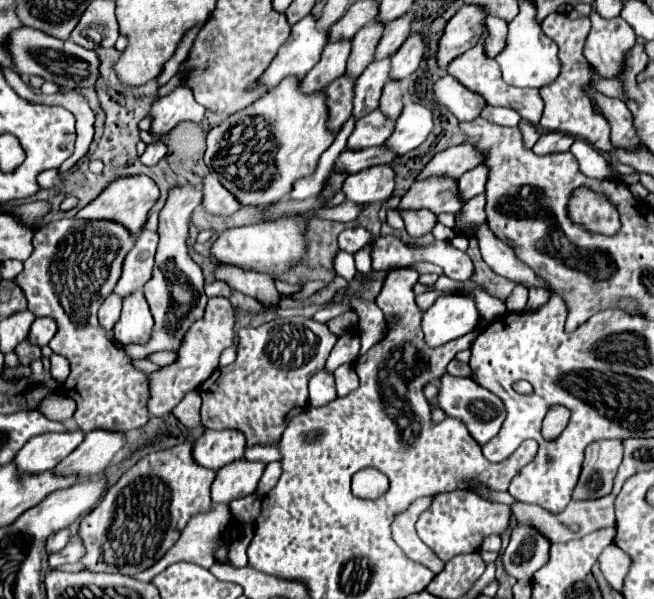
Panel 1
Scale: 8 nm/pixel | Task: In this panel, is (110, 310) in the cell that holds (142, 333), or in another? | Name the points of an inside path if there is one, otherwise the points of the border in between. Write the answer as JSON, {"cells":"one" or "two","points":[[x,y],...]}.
{"cells":"two","points":[[112,332],[114,326],[116,325],[116,322],[118,321],[118,318],[120,317],[123,299]]}

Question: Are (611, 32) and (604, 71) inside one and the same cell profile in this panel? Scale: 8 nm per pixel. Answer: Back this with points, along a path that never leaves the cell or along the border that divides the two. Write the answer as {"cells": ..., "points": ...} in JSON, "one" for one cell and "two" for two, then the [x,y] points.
{"cells":"one","points":[[607,52]]}

